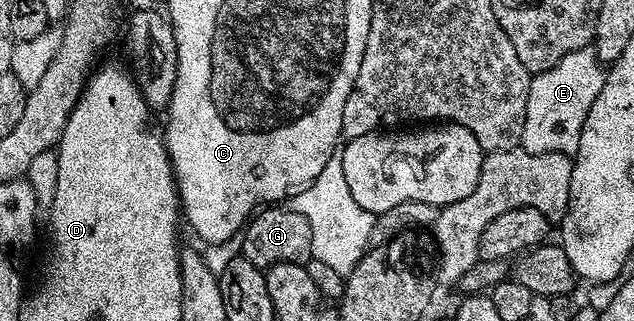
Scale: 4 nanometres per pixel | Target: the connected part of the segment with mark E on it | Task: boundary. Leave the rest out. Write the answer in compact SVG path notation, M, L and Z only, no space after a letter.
M590 47L568 53L552 69L539 71L531 78L528 89L526 120L522 134L521 150L528 153L548 153L555 151L571 157L578 154L580 129L592 109L592 101L600 97L600 89L606 83L604 64Z

